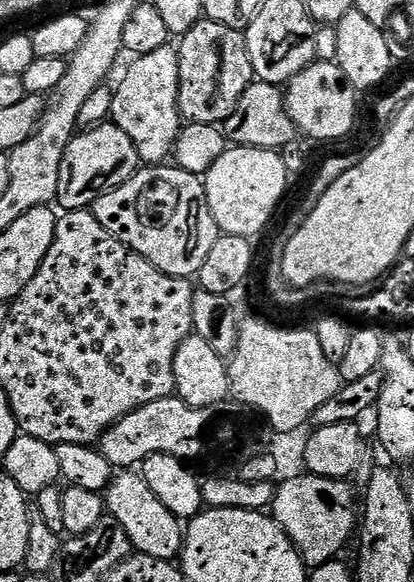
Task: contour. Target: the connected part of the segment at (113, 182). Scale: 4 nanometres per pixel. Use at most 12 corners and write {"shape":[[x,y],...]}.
{"shape":[[113,122],[80,130],[61,157],[63,211],[90,208],[140,170]]}

